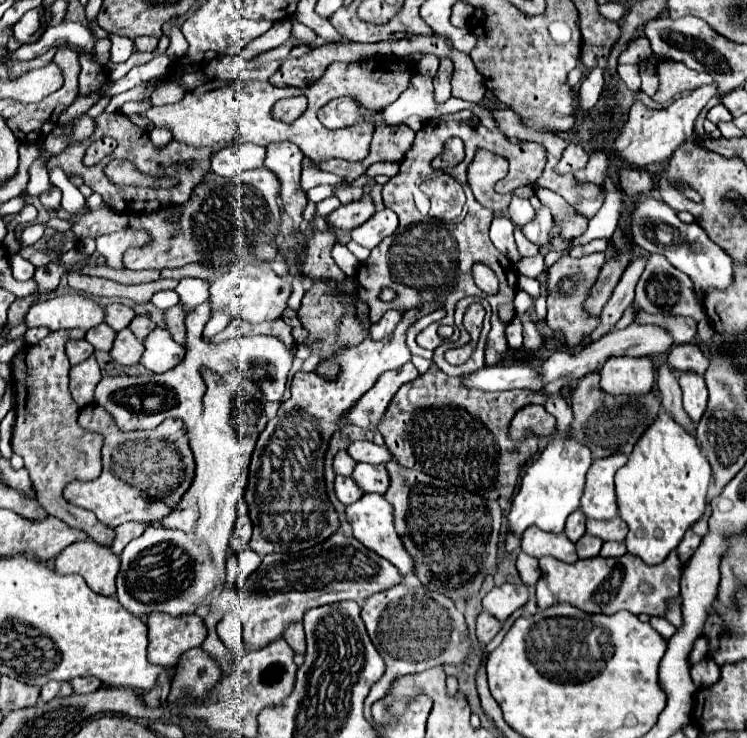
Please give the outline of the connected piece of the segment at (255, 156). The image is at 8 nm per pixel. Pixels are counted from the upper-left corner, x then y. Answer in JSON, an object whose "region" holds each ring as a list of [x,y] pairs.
{"region":[[[240,143],[232,147],[224,147],[212,155],[212,171],[220,177],[236,177],[240,171],[262,167],[266,159],[266,147]]]}

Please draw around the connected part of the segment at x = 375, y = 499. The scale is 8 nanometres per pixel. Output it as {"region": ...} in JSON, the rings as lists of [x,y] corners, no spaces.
{"region":[[[368,493],[364,497],[360,497],[360,501],[354,501],[352,505],[346,505],[346,519],[352,525],[354,537],[368,549],[376,551],[380,557],[386,557],[392,565],[398,567],[398,571],[406,577],[412,573],[412,559],[406,553],[398,533],[394,531],[394,523],[392,523],[392,505],[376,493]]]}

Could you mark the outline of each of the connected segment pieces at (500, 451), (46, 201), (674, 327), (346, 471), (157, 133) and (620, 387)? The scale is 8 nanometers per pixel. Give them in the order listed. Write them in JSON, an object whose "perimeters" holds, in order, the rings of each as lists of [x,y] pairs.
{"perimeters":[[[[436,363],[416,381],[402,387],[402,397],[394,397],[378,425],[388,451],[406,469],[418,469],[456,487],[468,489],[486,501],[512,499],[522,469],[536,457],[538,441],[530,437],[522,443],[508,439],[508,423],[524,405],[544,405],[544,395],[526,389],[484,393],[466,389],[460,377],[448,377]]],[[[52,189],[52,191],[40,195],[40,201],[42,201],[42,205],[48,209],[48,213],[54,213],[54,211],[60,209],[60,199],[62,199],[60,189]]],[[[636,309],[636,323],[638,325],[664,325],[668,333],[672,333],[672,339],[676,345],[688,343],[696,337],[696,321],[692,317],[674,317],[674,315],[648,315],[642,309]]],[[[338,451],[336,457],[334,457],[334,461],[332,461],[332,469],[334,469],[334,473],[344,475],[344,477],[350,477],[350,475],[352,475],[354,465],[356,465],[356,461],[354,461],[346,451]]],[[[154,127],[154,129],[150,131],[150,141],[152,141],[154,145],[158,145],[158,147],[170,145],[170,141],[172,141],[172,133],[170,133],[168,129],[158,129],[158,127]]],[[[610,357],[600,369],[600,389],[612,397],[644,395],[654,379],[656,367],[648,357]]]]}

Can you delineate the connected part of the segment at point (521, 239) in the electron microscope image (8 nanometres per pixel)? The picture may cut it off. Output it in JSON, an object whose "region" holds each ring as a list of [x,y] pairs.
{"region":[[[516,227],[514,229],[514,239],[516,239],[516,245],[518,245],[518,251],[520,251],[520,255],[522,257],[526,257],[526,255],[534,255],[536,251],[538,251],[538,247],[534,247],[524,235],[522,235],[522,231]]]}

